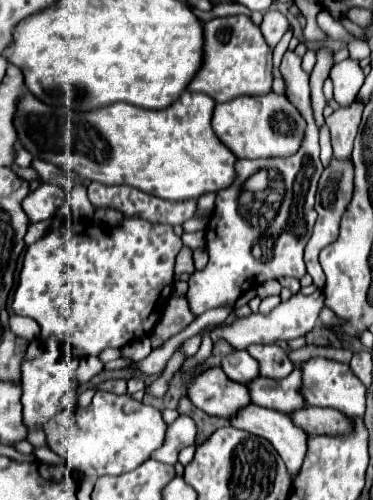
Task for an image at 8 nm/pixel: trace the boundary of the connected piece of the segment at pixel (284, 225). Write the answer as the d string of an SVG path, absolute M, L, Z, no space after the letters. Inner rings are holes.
M286 52L284 60L280 64L280 72L284 76L286 84L286 98L300 110L302 118L306 118L306 134L308 140L300 144L300 150L288 158L258 158L258 160L236 160L236 182L232 186L218 190L216 196L216 210L210 218L208 230L206 230L206 244L210 252L210 260L206 268L200 272L194 272L190 276L190 290L188 290L188 302L190 310L200 316L202 312L210 308L218 308L224 304L234 304L240 294L258 288L258 284L270 280L270 278L284 278L294 276L302 278L306 274L304 266L304 246L308 238L312 236L312 228L316 222L316 210L314 210L314 194L316 184L322 174L322 162L320 162L320 146L318 146L318 126L314 122L312 104L310 104L310 88L308 88L308 74L300 66L300 58L294 52ZM258 170L276 170L280 172L284 180L284 198L280 202L278 212L268 222L268 226L254 226L238 212L238 198L244 182L256 174Z

